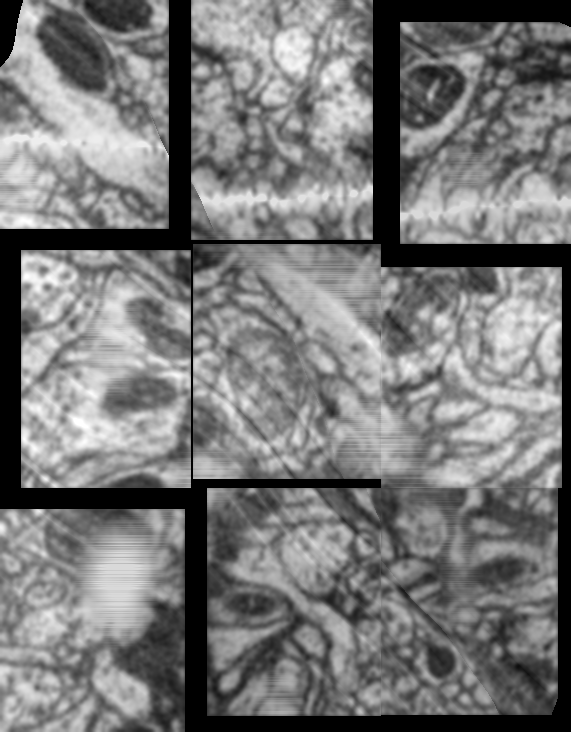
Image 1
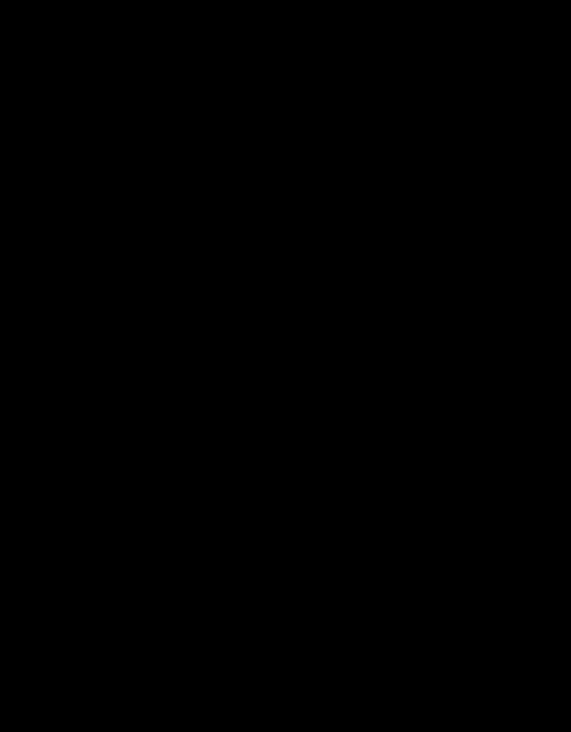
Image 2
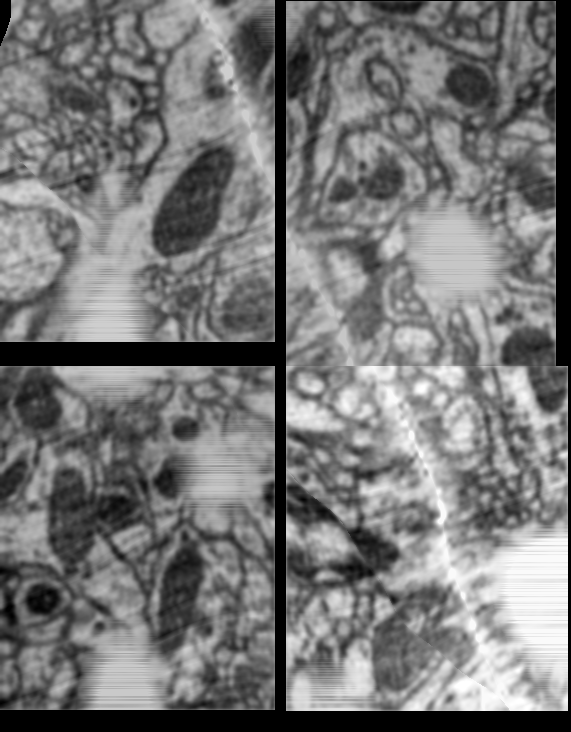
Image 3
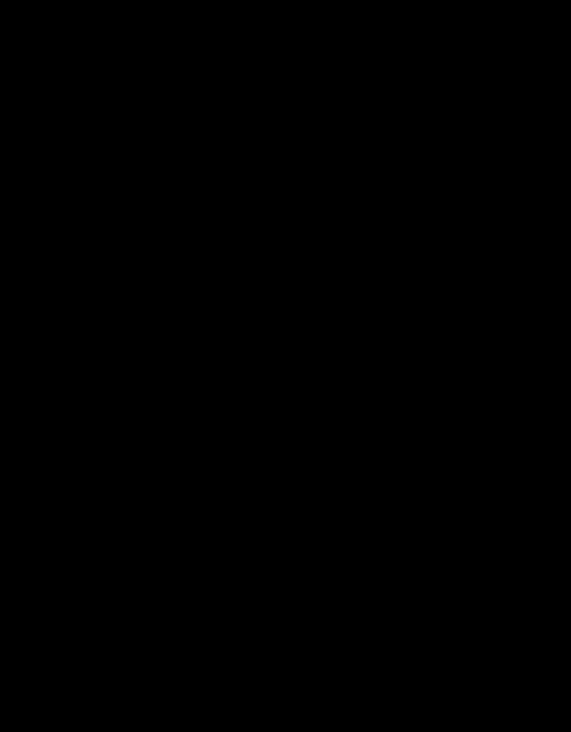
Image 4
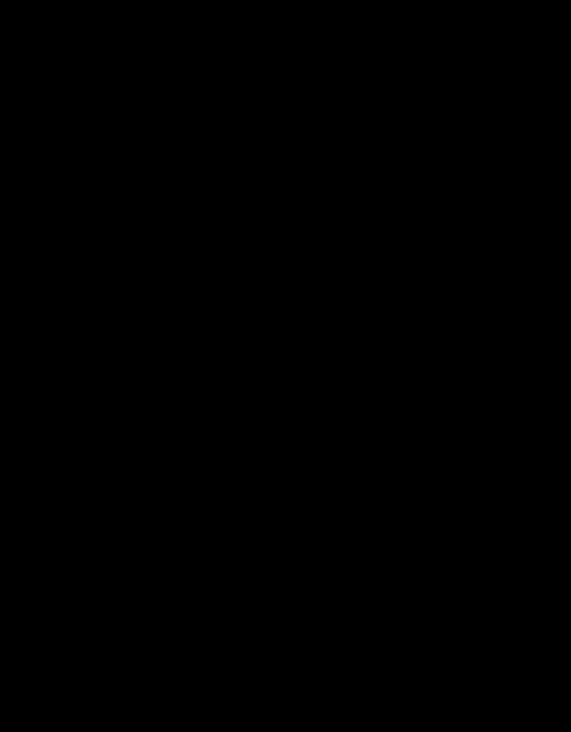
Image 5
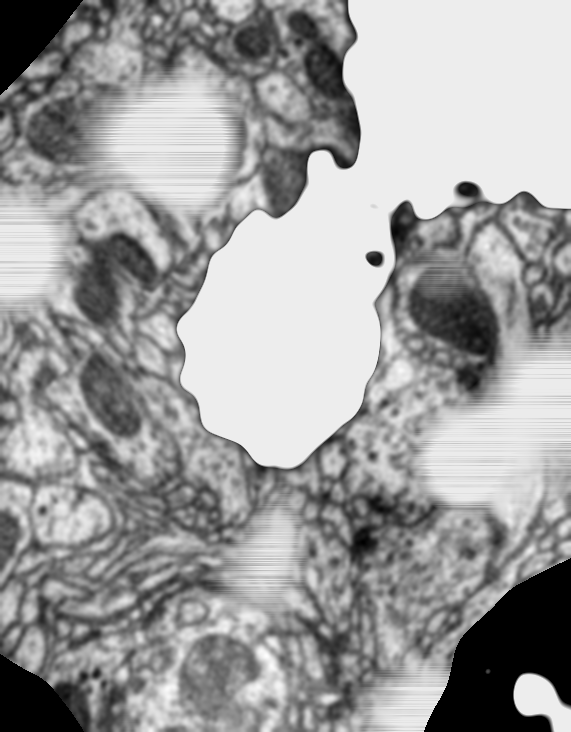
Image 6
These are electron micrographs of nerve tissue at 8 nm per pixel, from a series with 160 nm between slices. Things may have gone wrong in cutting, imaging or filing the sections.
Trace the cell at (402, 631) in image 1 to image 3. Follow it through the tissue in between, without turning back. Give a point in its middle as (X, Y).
(34, 144)

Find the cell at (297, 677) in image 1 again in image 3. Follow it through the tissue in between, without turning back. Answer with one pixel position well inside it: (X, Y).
(165, 23)

